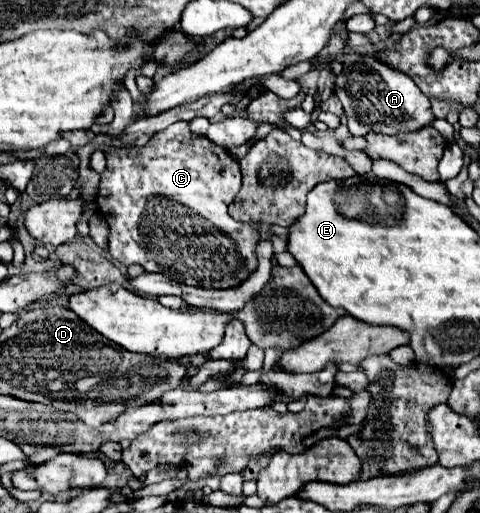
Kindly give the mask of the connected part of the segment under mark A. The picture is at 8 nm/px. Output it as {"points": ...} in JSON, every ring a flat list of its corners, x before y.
{"points":[[345,55,341,59,343,73,335,81,337,97,343,105,347,127,351,135,365,137,369,133,397,135,407,131,419,131,433,125,435,115,431,111,431,101,423,95,415,81,405,73,387,67,371,55]]}

